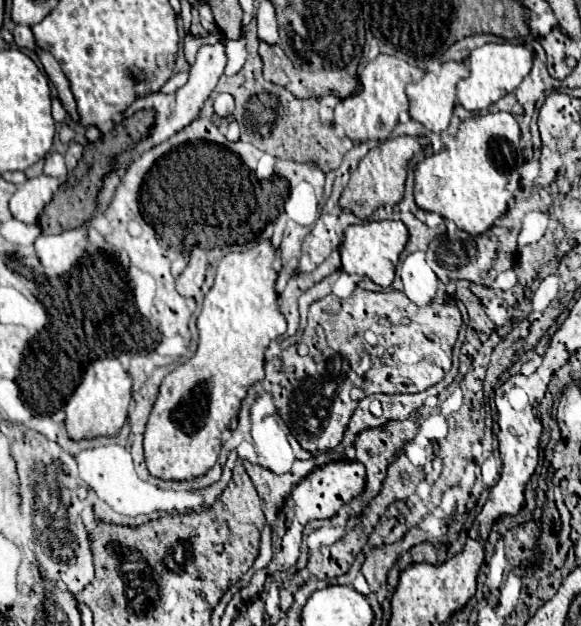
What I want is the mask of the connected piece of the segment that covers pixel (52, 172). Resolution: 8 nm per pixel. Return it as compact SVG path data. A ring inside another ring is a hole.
M50 153L46 157L46 163L44 163L44 173L50 175L50 177L58 177L58 179L64 179L66 177L66 165L64 165L64 157L60 153Z

